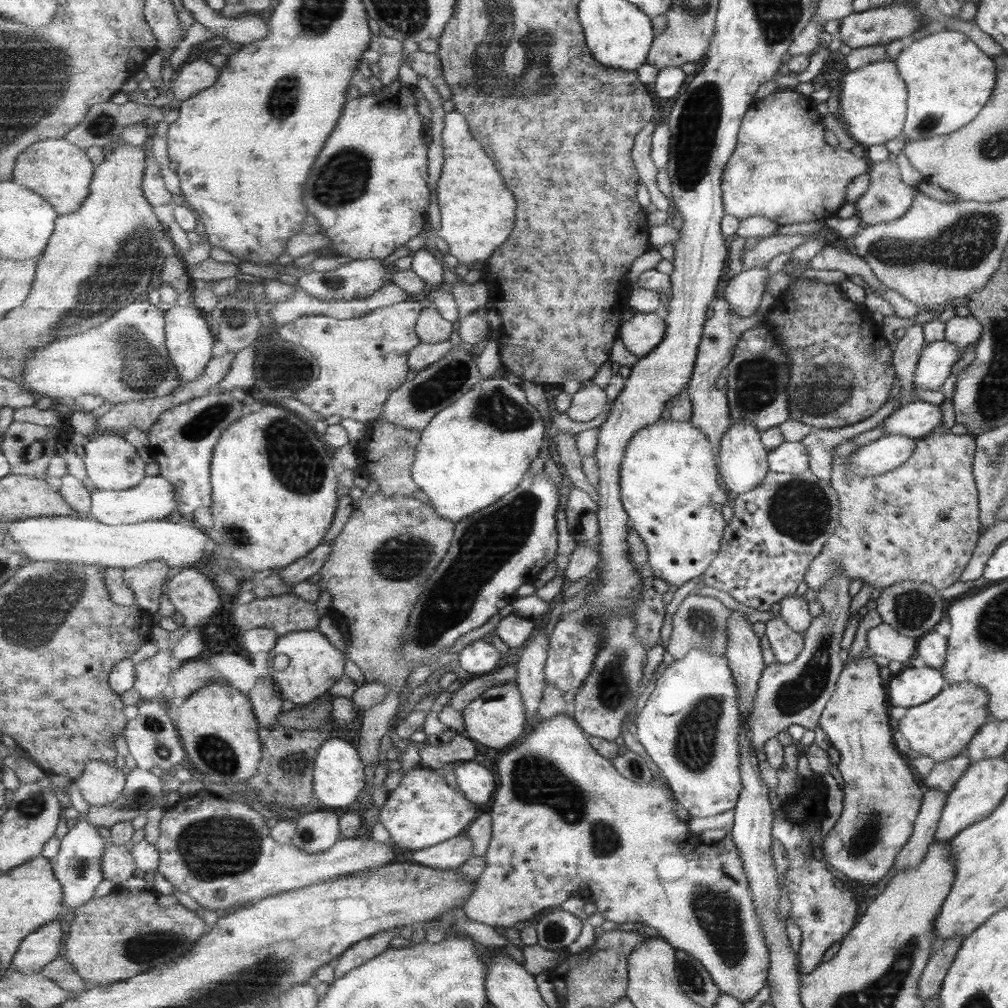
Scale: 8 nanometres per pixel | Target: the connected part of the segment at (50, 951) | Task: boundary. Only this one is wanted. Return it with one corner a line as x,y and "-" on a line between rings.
62,918
50,925
42,926
22,943
18,954
14,957
14,969
26,974
42,973
44,967
58,959
64,950
64,932
62,931

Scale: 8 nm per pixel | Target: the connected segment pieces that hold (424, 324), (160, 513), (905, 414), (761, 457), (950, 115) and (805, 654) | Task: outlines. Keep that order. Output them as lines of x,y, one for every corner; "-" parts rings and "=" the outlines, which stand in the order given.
435,305
423,309
417,329
424,343
441,343
450,340
457,323
452,322
=
162,474
147,476
145,481
142,482
142,486
138,486
138,488
130,488
128,490
102,490
100,488
94,488
93,518
112,526
118,526
120,524
131,525
150,520
164,520
176,508
180,510
176,498
178,498
178,490
=
914,398
894,410
880,423
880,428
886,432
886,436
900,435
917,440
926,437
934,429
940,429
941,423
941,406
=
741,418
740,422
732,422
729,432
722,437
718,451
718,470
721,470
721,482
732,494
739,495
756,489
769,471
766,447
762,444
760,431
754,423
=
941,31
924,35
894,60
907,92
907,115
903,136
910,141
954,133
970,123
988,102
996,86
996,65
966,34
=
842,571
826,579
816,596
816,601
822,604
822,613
813,618
807,632
802,635
803,650
800,655
788,664
772,663
763,670
757,685
754,712
750,713
748,719
754,751
762,749
766,740
786,731
791,724
800,724
806,730
818,727
818,719
834,693
844,664
841,642
851,616
853,596
848,593
851,581

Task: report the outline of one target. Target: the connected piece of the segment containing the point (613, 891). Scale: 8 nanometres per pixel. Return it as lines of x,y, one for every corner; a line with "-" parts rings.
560,713
552,719
539,719
532,729
520,741
522,744
510,754
506,754
500,760
500,778
502,786
499,786
497,797
490,805
493,816
493,840
488,850
488,868
480,876
473,897
466,904
465,910
470,919
493,927
514,927
518,922
535,918
542,910
550,907
562,906
570,896
574,894
582,896
588,902
598,906
606,920
612,920
619,924
624,922
640,922
653,926
660,934
678,949
692,953
694,958
702,963
702,966
713,977
713,981
721,989
721,993
734,995
740,1003
751,1000
761,988
767,985
767,970
770,968
770,958
762,926
756,916
756,906
750,882
748,882
745,864
741,858
741,852
736,850
737,844
730,838
721,839
714,843
714,858
708,860
708,866
694,866
698,860
692,862
694,854
694,834
689,821
678,815
674,789
666,778
655,777
651,783
637,783
623,775
612,760
605,758
593,743
590,742
589,734
582,727
581,722
574,717
573,713

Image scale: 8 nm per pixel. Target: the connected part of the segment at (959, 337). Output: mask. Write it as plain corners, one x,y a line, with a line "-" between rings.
972,315
955,316
945,322
945,340
952,342
958,348
960,359
972,344
978,342
980,334
982,334
982,324

